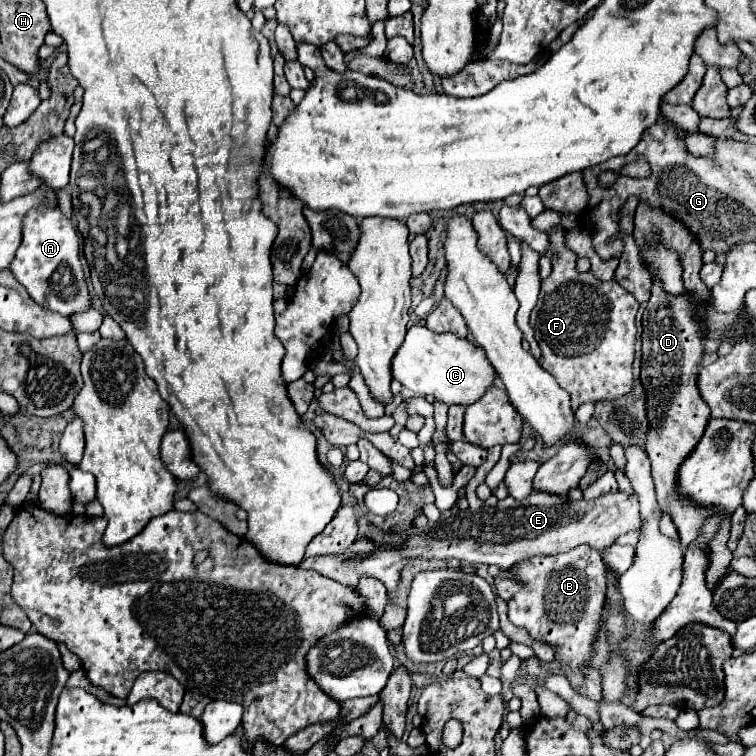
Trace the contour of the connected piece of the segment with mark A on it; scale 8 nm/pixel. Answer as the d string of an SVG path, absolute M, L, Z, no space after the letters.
M54 190L46 192L42 206L26 212L22 220L22 242L10 264L14 278L26 288L30 298L42 308L70 316L70 312L82 312L88 308L90 296L80 266L80 238L76 226L58 208L58 196Z

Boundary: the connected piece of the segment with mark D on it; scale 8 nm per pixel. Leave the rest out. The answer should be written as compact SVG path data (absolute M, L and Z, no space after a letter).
M648 202L638 204L636 216L634 216L634 240L640 248L644 248L644 238L648 232L658 232L660 242L668 248L674 248L680 254L682 268L684 268L684 284L690 290L686 296L666 296L662 292L658 280L654 278L652 284L652 298L648 300L648 306L642 316L642 386L646 390L648 398L648 420L650 430L646 436L646 454L652 462L652 478L656 484L658 504L662 510L666 510L680 536L680 544L686 550L700 534L702 524L712 514L718 514L718 508L702 508L700 504L694 504L690 498L678 494L678 468L680 464L690 456L690 452L700 442L704 428L710 418L708 404L700 398L696 376L700 370L700 362L704 356L702 348L702 320L694 316L696 304L706 302L710 296L710 290L702 284L698 272L702 268L702 254L700 242L692 232L676 218L672 218L668 212L660 208L652 208Z

